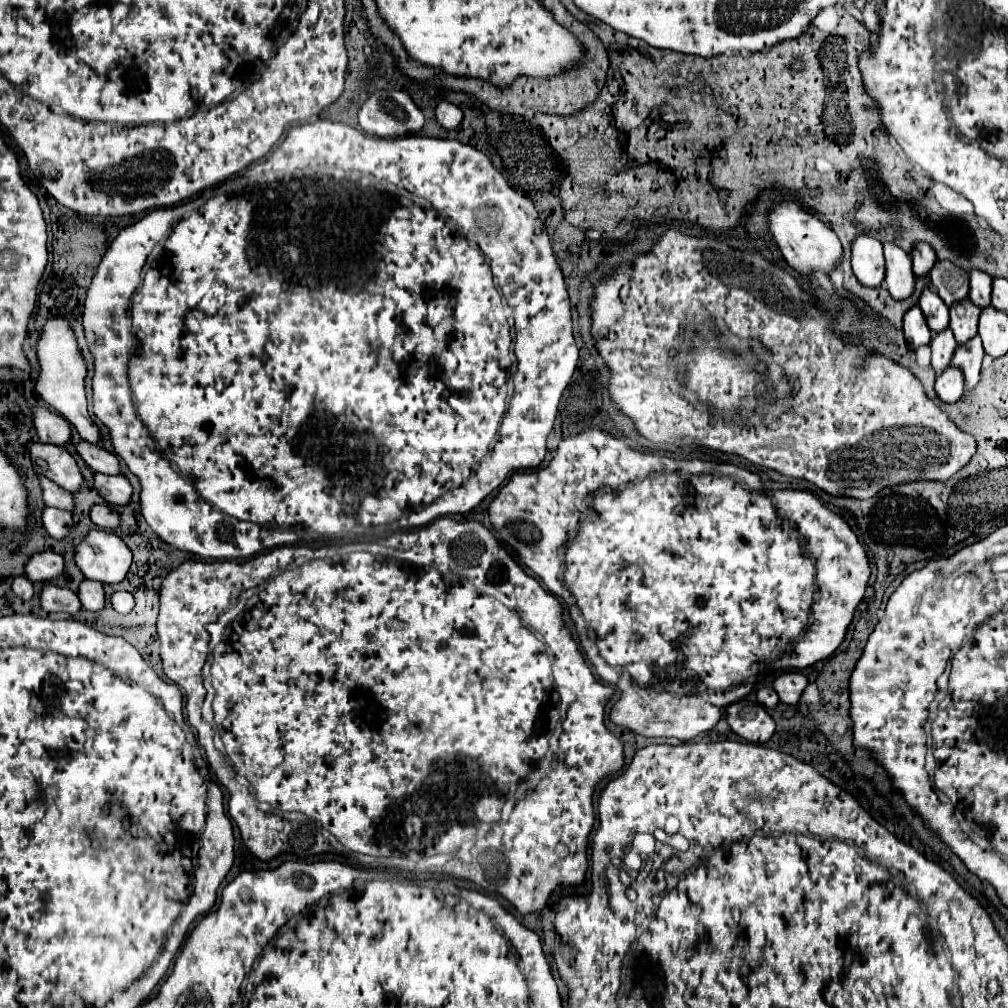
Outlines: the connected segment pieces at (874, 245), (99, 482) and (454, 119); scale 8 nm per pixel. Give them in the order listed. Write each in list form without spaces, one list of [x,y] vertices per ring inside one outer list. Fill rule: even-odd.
[[[859,235],[851,243],[851,265],[855,277],[867,287],[879,287],[885,279],[883,245],[869,237]]]
[[[93,473],[93,483],[95,489],[99,491],[99,495],[107,501],[107,503],[115,503],[115,505],[125,505],[131,499],[131,485],[123,475],[103,475],[103,473]]]
[[[441,101],[435,107],[435,117],[445,129],[455,129],[463,119],[463,111],[457,105],[449,103],[449,101]]]

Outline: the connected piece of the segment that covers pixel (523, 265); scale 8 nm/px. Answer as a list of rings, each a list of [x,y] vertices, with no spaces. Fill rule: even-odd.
[[[315,121],[315,123],[305,123],[305,125],[295,125],[295,127],[291,127],[291,129],[289,129],[289,131],[287,131],[287,135],[285,135],[285,139],[283,139],[283,143],[281,143],[281,145],[279,145],[279,147],[277,147],[277,149],[275,149],[275,151],[273,151],[273,153],[271,153],[271,155],[269,155],[269,157],[267,157],[267,159],[265,159],[265,163],[261,163],[261,165],[263,165],[263,181],[251,181],[251,179],[253,179],[253,177],[247,177],[247,175],[245,175],[245,177],[237,177],[237,179],[243,179],[243,181],[237,181],[237,183],[221,183],[221,185],[223,185],[223,187],[221,187],[221,185],[219,185],[219,187],[217,187],[217,189],[213,189],[213,191],[207,191],[207,193],[203,193],[203,195],[199,195],[199,197],[197,197],[197,209],[193,209],[193,213],[189,213],[189,217],[185,217],[185,215],[187,215],[187,205],[193,205],[193,201],[189,201],[189,203],[183,203],[183,205],[177,205],[177,207],[169,207],[169,209],[155,209],[155,211],[151,211],[151,213],[149,213],[149,215],[145,215],[145,217],[143,217],[143,219],[139,219],[139,221],[137,221],[137,223],[135,223],[135,225],[129,225],[129,227],[125,227],[125,229],[123,229],[123,231],[121,231],[121,233],[119,233],[119,235],[117,235],[117,237],[115,237],[115,241],[113,241],[113,243],[111,243],[111,247],[109,247],[109,249],[107,249],[107,253],[105,253],[105,255],[103,255],[103,259],[101,259],[101,263],[99,263],[99,267],[97,267],[97,273],[95,273],[95,277],[93,277],[93,283],[91,283],[91,287],[89,287],[89,291],[87,291],[87,299],[85,299],[85,309],[83,309],[83,327],[85,327],[85,337],[87,337],[87,343],[89,343],[89,349],[91,349],[91,353],[93,353],[93,357],[95,357],[95,373],[93,373],[93,413],[95,413],[95,417],[97,417],[97,419],[99,419],[99,421],[101,421],[101,423],[103,423],[103,425],[105,425],[105,427],[107,427],[107,429],[109,429],[109,437],[111,437],[111,445],[113,445],[113,449],[115,449],[115,453],[117,453],[117,455],[119,455],[119,457],[121,457],[121,459],[123,459],[123,461],[125,461],[125,463],[127,463],[127,467],[129,467],[129,471],[131,471],[131,473],[133,473],[133,475],[137,475],[137,477],[139,477],[139,483],[141,483],[141,493],[139,493],[139,505],[141,505],[141,515],[143,515],[143,519],[145,519],[145,521],[147,521],[147,525],[149,525],[149,527],[151,527],[151,529],[153,529],[153,531],[155,531],[155,533],[157,533],[157,537],[159,537],[159,539],[161,539],[161,541],[165,541],[165,543],[167,543],[167,545],[171,545],[171,547],[175,547],[175,549],[181,549],[181,551],[189,551],[189,553],[195,553],[195,555],[199,555],[199,557],[203,557],[203,559],[249,559],[249,557],[253,557],[253,555],[257,555],[257,553],[263,553],[263,551],[269,551],[269,549],[275,549],[275,547],[283,547],[283,545],[295,545],[295,543],[299,543],[299,539],[301,539],[301,537],[299,537],[299,535],[297,535],[297,533],[293,533],[293,531],[283,531],[283,529],[301,529],[301,533],[317,533],[317,535],[343,535],[343,533],[347,533],[347,535],[367,535],[367,533],[379,533],[379,531],[387,531],[387,529],[389,529],[389,525],[393,525],[393,521],[397,521],[397,517],[405,517],[405,513],[417,513],[417,509],[421,509],[421,507],[425,507],[425,505],[429,505],[429,507],[425,507],[425,509],[421,509],[421,525],[427,525],[427,523],[431,523],[431,521],[433,521],[433,519],[437,519],[437,517],[445,517],[445,515],[455,515],[455,513],[467,513],[467,511],[471,511],[471,509],[473,509],[473,507],[475,507],[475,505],[479,505],[479,503],[481,503],[481,501],[483,501],[483,499],[485,499],[485,497],[487,497],[487,495],[489,495],[489,493],[491,493],[491,491],[493,491],[493,489],[497,489],[497,487],[499,487],[499,485],[501,485],[501,483],[503,483],[503,481],[505,481],[505,477],[507,477],[507,475],[509,475],[509,473],[511,473],[511,471],[519,471],[519,469],[535,469],[535,467],[539,467],[539,463],[541,463],[541,461],[543,461],[543,459],[545,459],[545,453],[547,453],[547,435],[549,435],[549,433],[551,433],[551,429],[553,429],[553,421],[555,421],[555,417],[557,417],[557,409],[559,409],[559,401],[561,401],[561,395],[563,395],[563,391],[565,391],[565,387],[567,387],[567,385],[569,385],[569,381],[571,381],[571,379],[572,379],[572,377],[573,377],[573,373],[574,373],[574,371],[575,371],[575,369],[576,369],[576,366],[577,366],[577,359],[579,359],[579,349],[577,349],[577,345],[575,345],[575,339],[573,339],[573,321],[571,321],[571,303],[569,303],[569,295],[567,295],[567,289],[565,289],[565,281],[563,281],[563,273],[561,273],[561,269],[559,269],[559,265],[557,265],[557,261],[555,261],[555,255],[553,255],[553,249],[551,249],[551,239],[549,239],[549,235],[547,235],[547,231],[545,231],[545,227],[543,227],[543,223],[541,223],[541,219],[539,219],[539,213],[537,213],[537,209],[535,209],[535,207],[533,207],[533,203],[531,203],[531,201],[529,201],[529,199],[525,199],[525,197],[523,197],[523,195],[519,195],[519,193],[515,193],[515,191],[513,191],[513,189],[509,189],[509,185],[507,185],[507,181],[505,181],[505,177],[503,177],[503,175],[501,175],[501,173],[499,173],[499,171],[497,171],[497,169],[495,169],[495,167],[493,167],[493,163],[491,163],[491,161],[489,161],[489,157],[487,157],[487,155],[483,155],[483,153],[481,153],[481,151],[477,151],[477,149],[475,149],[475,147],[471,147],[471,145],[463,145],[463,143],[459,143],[459,141],[455,141],[455,139],[433,139],[433,137],[419,137],[419,135],[409,135],[409,137],[397,137],[397,139],[393,139],[393,137],[389,137],[389,139],[383,139],[383,137],[373,137],[373,135],[365,135],[365,133],[363,133],[363,131],[359,131],[359,129],[355,129],[355,127],[351,127],[351,125],[345,125],[345,123],[333,123],[333,121]],[[145,261],[147,261],[147,265],[149,265],[149,269],[147,269],[147,273],[145,273],[145,279],[143,279],[143,287],[139,287],[139,283],[141,283],[141,271],[143,271],[143,265],[145,265]],[[493,277],[497,277],[497,283],[499,283],[499,287],[501,287],[501,293],[505,293],[505,299],[507,299],[507,303],[509,303],[509,307],[511,307],[511,309],[513,309],[513,317],[515,317],[515,329],[517,329],[517,341],[515,341],[515,357],[517,357],[517,373],[515,373],[515,377],[513,377],[513,383],[515,383],[515,393],[513,393],[513,397],[511,397],[511,403],[509,403],[509,409],[507,409],[507,413],[505,413],[505,399],[507,399],[507,381],[509,381],[509,377],[511,377],[511,357],[509,357],[509,345],[511,345],[511,337],[509,337],[509,325],[507,325],[507,319],[505,319],[505,313],[503,313],[503,303],[501,303],[501,301],[499,301],[499,293],[497,293],[497,289],[495,289],[495,281],[493,281]],[[129,299],[131,299],[131,329],[129,329],[129,313],[127,313],[127,311],[129,311]],[[131,333],[133,333],[133,337],[135,337],[135,347],[133,347],[133,355],[131,355],[131,361],[129,361],[129,341],[133,341],[133,337],[131,337]],[[495,435],[497,435],[497,445],[493,445],[493,453],[489,453],[489,457],[485,457],[485,453],[487,453],[487,451],[489,451],[489,445],[491,445],[491,441],[493,441],[493,439],[495,439]]]

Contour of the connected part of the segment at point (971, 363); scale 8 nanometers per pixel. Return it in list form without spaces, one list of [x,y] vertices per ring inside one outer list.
[[[973,337],[969,339],[965,345],[957,347],[957,353],[953,355],[951,365],[959,367],[965,375],[965,385],[969,389],[973,389],[979,383],[979,375],[981,375],[981,359],[983,359],[983,345],[981,345],[981,337]]]

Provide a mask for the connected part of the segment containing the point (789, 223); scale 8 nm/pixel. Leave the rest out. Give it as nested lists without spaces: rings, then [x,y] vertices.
[[[795,201],[773,203],[773,207],[769,209],[769,215],[767,215],[767,221],[769,221],[769,231],[773,235],[773,241],[777,243],[785,261],[795,271],[799,271],[803,277],[811,277],[813,271],[817,271],[817,269],[829,273],[841,261],[843,251],[841,251],[839,237],[819,217],[811,215],[799,203],[795,203]]]

